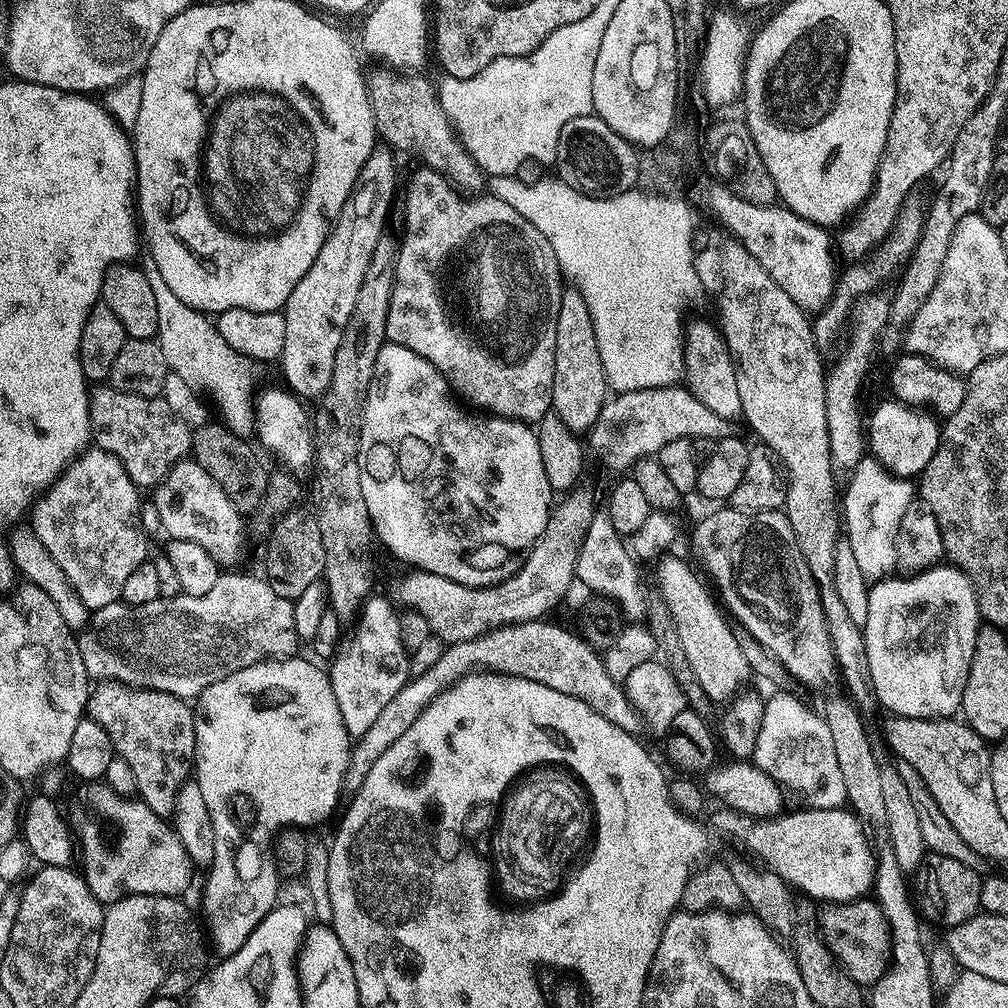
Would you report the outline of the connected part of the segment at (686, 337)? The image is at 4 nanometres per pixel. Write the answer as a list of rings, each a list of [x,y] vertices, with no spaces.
[[[696,320],[685,327],[682,338],[682,370],[685,385],[706,408],[731,420],[742,414],[736,367],[733,366],[732,356],[715,323]]]

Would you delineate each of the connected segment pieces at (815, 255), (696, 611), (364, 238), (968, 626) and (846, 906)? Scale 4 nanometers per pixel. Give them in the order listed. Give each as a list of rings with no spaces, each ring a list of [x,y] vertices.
[[[804,220],[804,226],[804,232],[790,232],[790,240],[748,240],[744,245],[754,258],[758,258],[762,270],[766,270],[766,274],[770,274],[770,278],[774,278],[774,282],[778,282],[790,298],[794,298],[797,306],[805,313],[815,314],[828,305],[836,289],[837,257],[834,255],[833,237],[832,240],[828,237],[831,236],[829,229],[811,224],[808,220]]]
[[[670,554],[659,557],[655,591],[670,609],[674,626],[678,626],[678,639],[686,649],[686,662],[690,662],[698,682],[702,682],[702,690],[706,690],[713,702],[720,702],[724,698],[726,700],[741,687],[740,680],[746,674],[749,675],[748,660],[742,654],[742,646],[738,646],[738,638],[734,638],[730,620],[720,613],[707,586],[696,580],[695,570],[686,561],[668,555]]]
[[[376,146],[366,158],[356,185],[322,242],[318,256],[284,303],[286,346],[278,367],[284,371],[283,383],[301,398],[319,398],[328,389],[334,353],[338,350],[338,342],[342,342],[342,330],[346,330],[346,322],[350,322],[350,314],[354,314],[354,302],[362,287],[366,266],[370,266],[378,238],[385,233],[384,222],[396,194],[396,164],[392,155],[391,147]]]
[[[937,566],[928,568],[925,572],[905,575],[904,580],[897,578],[885,578],[875,581],[868,590],[868,613],[866,622],[862,625],[864,630],[864,641],[866,642],[866,654],[870,658],[870,678],[876,691],[876,702],[881,709],[889,708],[887,711],[894,716],[909,716],[910,718],[926,718],[935,720],[937,718],[952,718],[960,712],[960,699],[966,686],[966,678],[970,674],[970,662],[974,658],[974,642],[978,638],[978,630],[982,627],[980,607],[976,601],[974,586],[966,578],[966,574],[959,568],[951,566]]]
[[[861,898],[849,900],[843,904],[829,903],[828,908],[819,913],[820,934],[824,937],[828,949],[836,955],[836,961],[841,968],[847,972],[850,978],[858,985],[865,983],[864,976],[875,977],[877,974],[887,972],[892,959],[892,938],[891,930],[888,926],[887,918],[883,914],[882,908],[875,899]]]

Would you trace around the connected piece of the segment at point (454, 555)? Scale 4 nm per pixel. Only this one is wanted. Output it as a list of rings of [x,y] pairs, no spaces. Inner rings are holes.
[[[391,342],[384,343],[378,354],[378,362],[374,366],[374,378],[370,382],[370,390],[364,403],[364,421],[360,435],[362,498],[366,498],[366,510],[372,519],[375,539],[379,543],[381,540],[402,563],[408,564],[404,566],[415,566],[422,572],[442,574],[442,578],[450,578],[454,582],[468,580],[468,586],[471,588],[489,588],[488,580],[496,581],[496,576],[510,578],[514,575],[512,568],[508,568],[508,572],[504,572],[504,564],[484,564],[484,568],[480,568],[480,560],[460,560],[460,552],[472,552],[472,548],[476,548],[476,544],[484,544],[484,540],[496,540],[496,545],[508,544],[508,549],[520,549],[520,544],[527,544],[531,548],[528,540],[534,540],[532,536],[538,538],[536,532],[542,534],[542,530],[546,530],[548,513],[554,504],[554,493],[550,482],[546,482],[546,470],[542,470],[542,454],[536,456],[538,446],[536,433],[527,423],[521,428],[516,428],[518,420],[506,420],[503,416],[492,415],[492,424],[472,424],[472,420],[464,424],[465,409],[453,399],[453,396],[454,393],[448,381],[444,379],[444,375],[430,362],[426,362],[426,358],[414,354],[414,350],[406,350],[406,346],[398,346]],[[488,476],[492,476],[492,484],[484,484]]]

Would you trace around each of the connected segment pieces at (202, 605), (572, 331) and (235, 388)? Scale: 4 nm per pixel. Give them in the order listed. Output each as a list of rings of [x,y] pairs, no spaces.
[[[240,570],[225,571],[218,578],[218,582],[214,582],[212,589],[207,594],[202,594],[201,596],[181,594],[172,600],[159,598],[146,605],[131,606],[123,602],[117,602],[110,606],[102,606],[95,609],[91,613],[87,628],[83,629],[78,636],[82,662],[86,666],[89,677],[95,678],[97,681],[117,680],[120,684],[129,684],[131,688],[152,688],[155,692],[174,694],[181,698],[195,698],[200,695],[200,691],[206,686],[210,686],[214,682],[218,682],[222,678],[242,670],[246,666],[256,664],[259,660],[291,657],[295,653],[292,651],[295,650],[296,644],[298,645],[296,626],[294,624],[294,610],[292,609],[293,601],[282,598],[282,594],[274,594],[274,590],[269,586],[267,579],[261,578],[259,575],[257,575],[258,577],[243,576],[242,573],[236,571]]]
[[[565,287],[562,302],[558,306],[558,330],[556,331],[556,345],[554,346],[554,390],[552,391],[551,411],[566,422],[566,426],[577,434],[588,434],[599,418],[604,403],[609,399],[610,389],[608,379],[602,370],[602,358],[598,354],[598,338],[594,338],[594,322],[584,299],[575,288]]]
[[[151,258],[145,259],[142,267],[154,290],[154,299],[158,302],[156,340],[166,358],[169,372],[178,374],[192,388],[216,403],[216,408],[224,419],[223,427],[231,432],[233,437],[251,437],[256,427],[254,393],[257,391],[257,365],[248,356],[238,354],[233,348],[226,346],[215,323],[205,313],[186,306],[186,302],[182,302],[182,298],[178,298],[178,294],[174,294],[174,290],[166,286],[162,273],[158,271],[158,266],[154,266]]]

